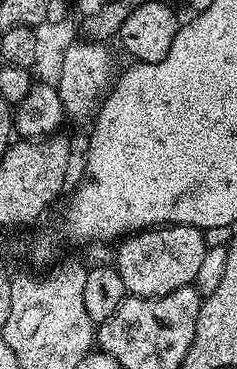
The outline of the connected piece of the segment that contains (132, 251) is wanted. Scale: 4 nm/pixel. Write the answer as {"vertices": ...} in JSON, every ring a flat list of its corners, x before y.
{"vertices":[[171,224,151,230,137,230,135,234,127,235,116,248,116,271,122,276,122,284,126,284,133,298,157,298,183,286,193,285,208,251,204,231,196,226]]}

